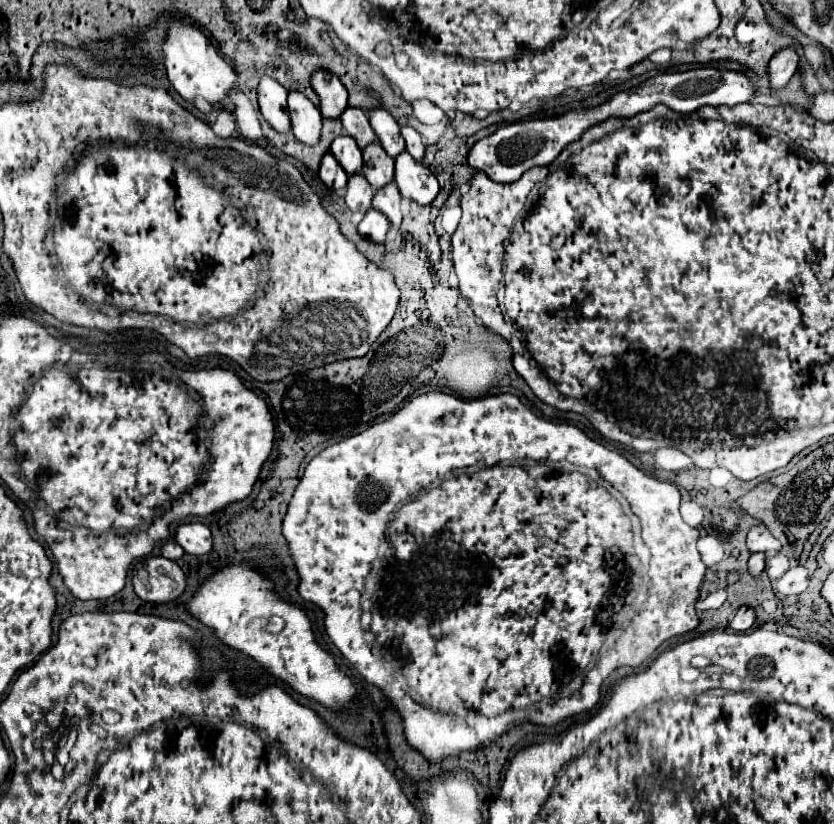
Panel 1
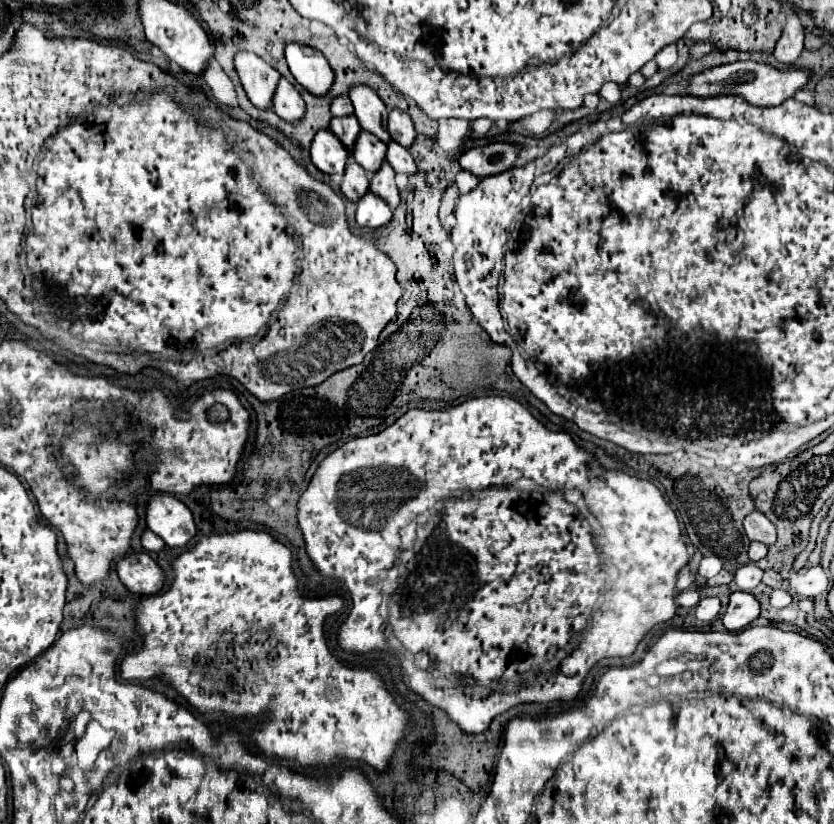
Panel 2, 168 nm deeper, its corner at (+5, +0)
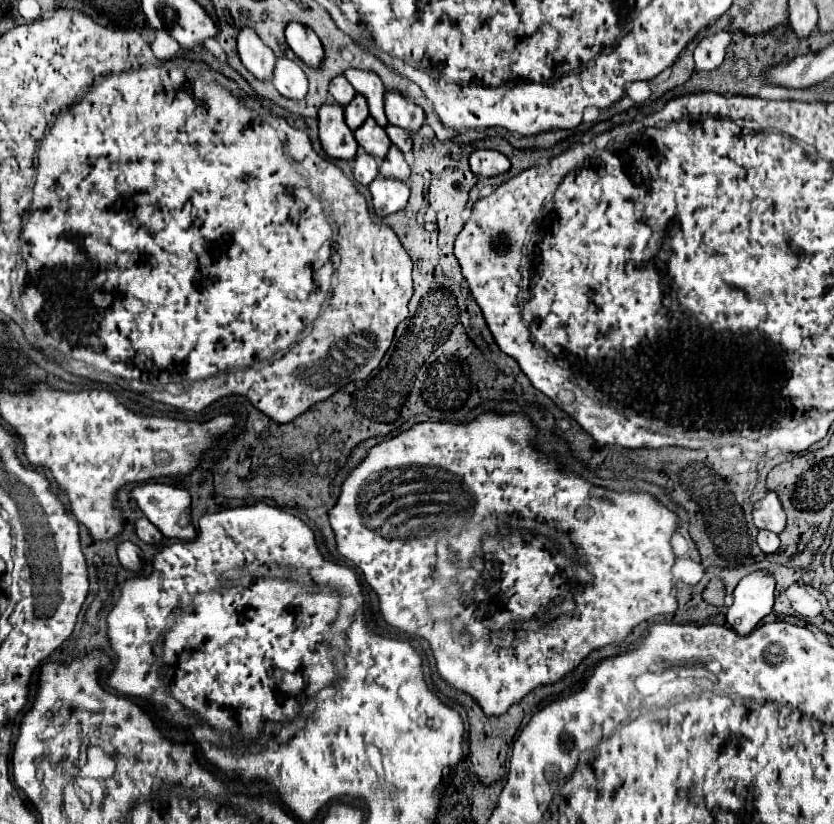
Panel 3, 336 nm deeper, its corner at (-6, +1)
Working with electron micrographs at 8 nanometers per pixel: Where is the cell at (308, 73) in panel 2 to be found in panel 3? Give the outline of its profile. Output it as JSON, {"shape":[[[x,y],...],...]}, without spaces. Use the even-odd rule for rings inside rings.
{"shape":[[[289,23],[285,29],[285,37],[293,53],[311,69],[319,69],[323,65],[325,49],[319,41],[319,37],[305,25],[299,23]]]}

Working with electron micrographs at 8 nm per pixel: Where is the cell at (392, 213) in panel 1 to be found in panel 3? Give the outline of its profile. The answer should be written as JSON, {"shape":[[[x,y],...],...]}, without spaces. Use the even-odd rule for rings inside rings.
{"shape":[[[391,145],[387,157],[381,161],[379,175],[385,179],[397,179],[397,181],[409,179],[409,165],[407,165],[403,153],[395,145]]]}

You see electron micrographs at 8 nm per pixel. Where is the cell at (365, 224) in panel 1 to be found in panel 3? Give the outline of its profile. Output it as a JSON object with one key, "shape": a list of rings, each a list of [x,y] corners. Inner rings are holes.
{"shape":[[[377,177],[369,185],[373,197],[373,211],[377,217],[387,217],[391,213],[401,211],[409,199],[409,187],[395,179],[381,179]]]}

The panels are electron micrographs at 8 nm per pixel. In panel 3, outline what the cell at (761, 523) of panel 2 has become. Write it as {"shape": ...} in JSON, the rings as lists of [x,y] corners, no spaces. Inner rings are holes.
{"shape":[[[769,491],[759,503],[755,503],[753,521],[757,529],[767,529],[767,531],[773,531],[775,535],[785,531],[785,513],[777,493]]]}

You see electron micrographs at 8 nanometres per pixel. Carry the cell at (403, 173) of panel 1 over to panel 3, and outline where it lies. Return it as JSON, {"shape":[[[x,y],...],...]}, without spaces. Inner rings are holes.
{"shape":[[[387,125],[387,135],[389,135],[389,139],[391,139],[391,143],[395,145],[395,147],[399,147],[403,153],[409,153],[411,149],[413,149],[413,143],[411,143],[411,135],[407,133],[407,131],[403,131],[403,129],[399,129],[399,127],[395,127],[395,125]]]}

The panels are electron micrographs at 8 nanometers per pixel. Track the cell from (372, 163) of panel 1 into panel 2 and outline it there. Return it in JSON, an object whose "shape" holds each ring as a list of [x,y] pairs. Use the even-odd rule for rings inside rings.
{"shape":[[[360,130],[354,148],[352,148],[352,156],[354,160],[368,172],[376,172],[386,156],[386,144],[382,140],[378,140],[376,136],[372,136],[366,130]]]}

